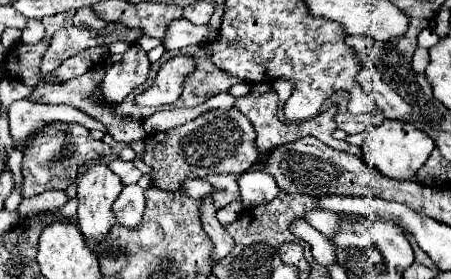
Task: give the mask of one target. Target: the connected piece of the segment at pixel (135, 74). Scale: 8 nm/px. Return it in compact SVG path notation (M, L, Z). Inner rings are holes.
M131 45L129 51L123 55L123 61L111 65L93 91L91 99L95 103L105 105L119 105L133 89L145 83L149 73L149 59L139 45Z

